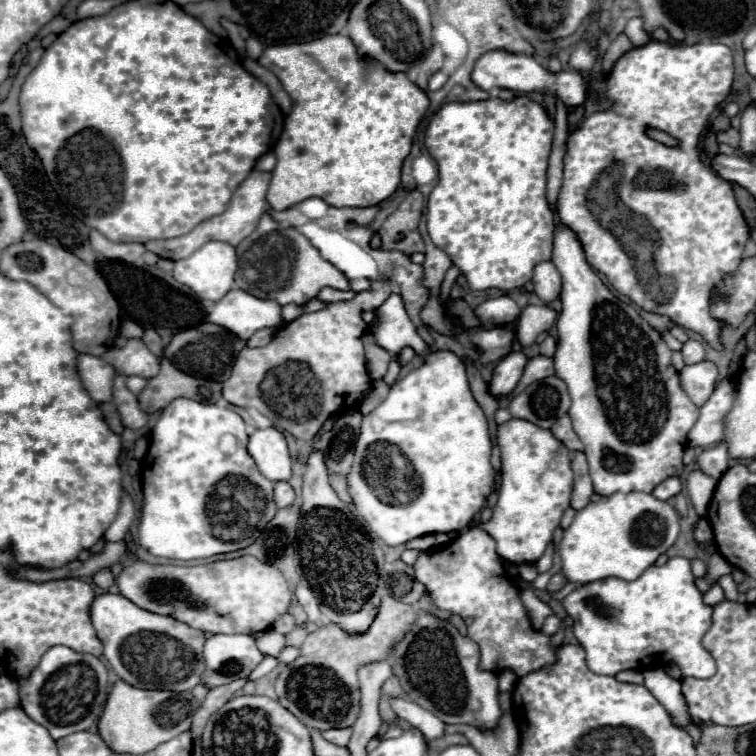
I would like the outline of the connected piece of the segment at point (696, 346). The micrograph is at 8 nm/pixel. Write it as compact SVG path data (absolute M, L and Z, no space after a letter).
M688 340L682 346L682 354L684 354L686 364L698 364L704 360L704 344L698 340Z

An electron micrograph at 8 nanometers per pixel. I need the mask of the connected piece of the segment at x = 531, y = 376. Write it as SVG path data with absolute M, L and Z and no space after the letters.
M536 356L536 358L532 358L532 360L526 364L526 368L524 368L524 374L522 374L518 386L508 394L508 398L518 396L526 386L530 386L530 384L536 382L536 380L542 380L542 378L546 378L546 376L554 376L552 368L554 368L552 358L546 358L546 356Z

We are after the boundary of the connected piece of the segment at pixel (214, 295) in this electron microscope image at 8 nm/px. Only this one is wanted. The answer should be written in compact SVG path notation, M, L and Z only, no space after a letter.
M208 242L200 250L196 250L192 256L188 256L184 260L178 260L174 264L172 274L180 284L194 290L200 298L218 300L228 290L232 290L236 268L238 268L238 258L236 258L236 252L230 244L226 244L226 242Z

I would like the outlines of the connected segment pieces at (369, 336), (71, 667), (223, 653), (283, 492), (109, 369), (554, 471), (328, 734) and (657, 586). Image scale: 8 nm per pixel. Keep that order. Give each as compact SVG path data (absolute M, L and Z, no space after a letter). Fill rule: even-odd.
M366 332L366 338L362 338L362 342L364 342L364 350L366 350L370 378L374 382L378 382L378 380L384 378L384 374L388 370L388 364L392 360L392 354L376 344L376 338L374 338L372 332Z
M52 646L28 676L20 676L20 706L40 726L44 726L54 740L74 732L88 730L98 722L108 696L108 670L92 654L80 654L68 646Z
M214 634L204 644L206 670L202 674L202 684L212 690L216 686L248 678L262 658L264 656L256 648L252 636ZM226 664L240 664L240 668L226 668Z
M276 482L274 484L274 502L278 508L286 508L294 502L294 490L288 482Z
M78 354L78 374L90 398L94 398L94 402L102 404L112 400L112 386L116 376L116 370L112 364L104 362L98 356Z
M508 420L498 426L496 442L502 458L502 482L498 502L488 522L472 522L496 540L496 552L512 564L534 564L552 542L552 534L560 524L564 510L570 506L572 494L572 452L558 442L550 430L542 430L532 422Z
M346 728L346 730L324 730L322 732L322 736L328 742L336 744L336 746L346 746L346 742L350 740L350 734L352 734L352 728Z
M670 558L662 568L650 566L636 580L604 578L584 584L570 592L562 600L564 610L574 620L574 636L586 650L586 664L592 672L604 676L616 676L622 670L646 670L652 666L666 666L670 660L678 662L682 676L710 678L716 672L716 662L702 646L702 638L708 632L712 620L712 606L702 602L702 594L694 584L690 560Z

